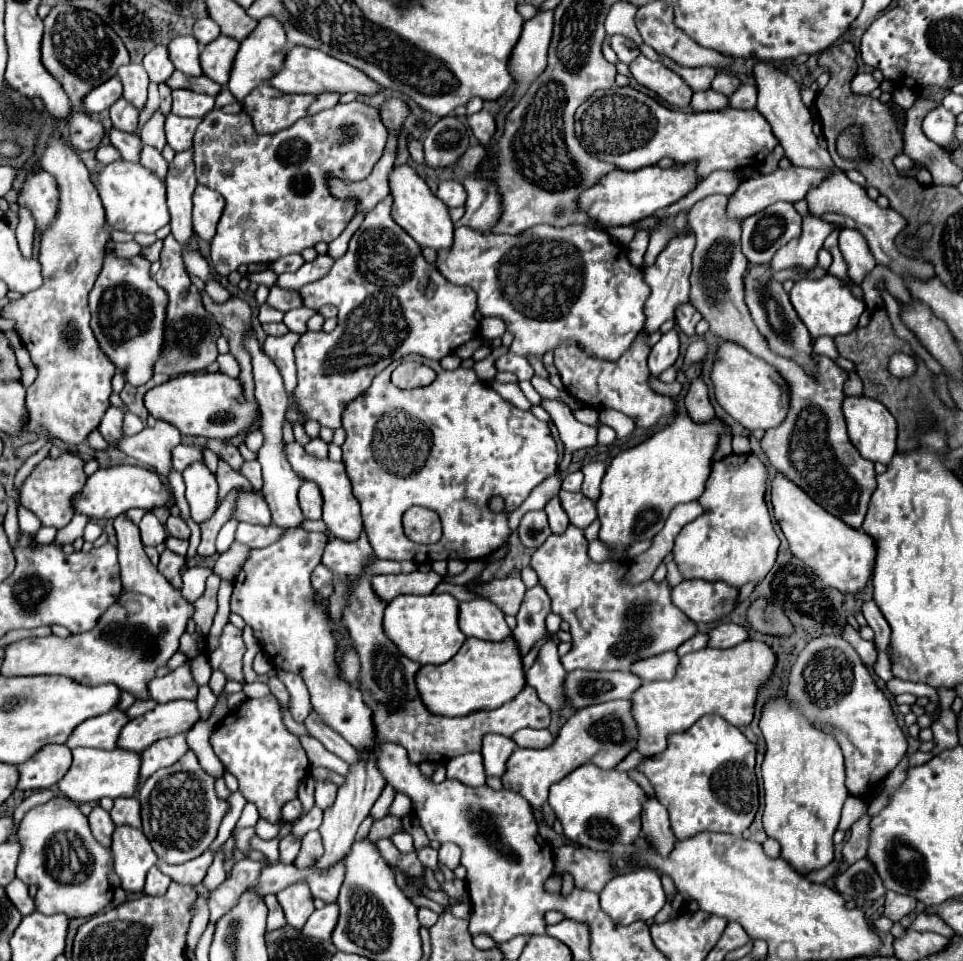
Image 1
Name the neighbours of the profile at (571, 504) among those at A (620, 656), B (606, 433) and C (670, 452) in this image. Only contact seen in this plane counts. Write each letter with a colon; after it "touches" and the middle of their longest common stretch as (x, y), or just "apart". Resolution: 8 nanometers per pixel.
A: touches (576, 525)
B: apart
C: touches (596, 509)

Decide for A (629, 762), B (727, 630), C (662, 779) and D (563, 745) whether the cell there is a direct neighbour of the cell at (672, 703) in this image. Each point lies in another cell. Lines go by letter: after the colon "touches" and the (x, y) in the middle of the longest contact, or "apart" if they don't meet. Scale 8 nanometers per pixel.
A: touches (640, 753)
B: touches (728, 647)
C: touches (690, 728)
D: touches (636, 721)

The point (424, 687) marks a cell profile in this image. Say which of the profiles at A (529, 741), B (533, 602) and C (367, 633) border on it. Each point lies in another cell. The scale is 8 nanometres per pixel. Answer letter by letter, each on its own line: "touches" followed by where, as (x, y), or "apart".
A: apart
B: touches (515, 646)
C: touches (455, 716)

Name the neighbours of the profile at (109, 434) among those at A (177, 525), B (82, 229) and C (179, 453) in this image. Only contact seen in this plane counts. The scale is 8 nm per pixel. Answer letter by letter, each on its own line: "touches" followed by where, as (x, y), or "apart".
A: apart
B: touches (102, 416)
C: apart

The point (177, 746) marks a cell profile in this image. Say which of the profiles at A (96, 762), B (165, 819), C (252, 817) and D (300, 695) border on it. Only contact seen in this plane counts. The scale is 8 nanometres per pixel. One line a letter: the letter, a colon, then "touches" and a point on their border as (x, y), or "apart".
A: touches (139, 769)
B: touches (165, 767)
C: apart
D: apart

